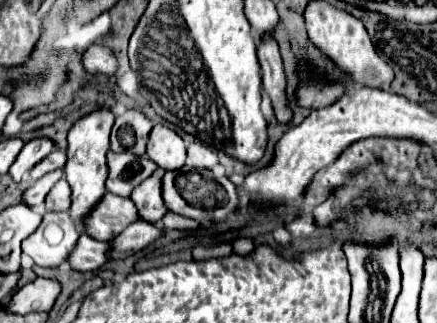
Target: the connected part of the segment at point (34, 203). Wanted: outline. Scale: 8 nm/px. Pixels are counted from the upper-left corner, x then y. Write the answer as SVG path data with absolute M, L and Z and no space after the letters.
M62 171L58 173L48 173L44 175L42 179L38 179L32 187L28 187L24 193L22 193L22 203L28 205L34 212L44 215L46 211L45 198L48 195L48 191L52 189L52 185L62 177Z

